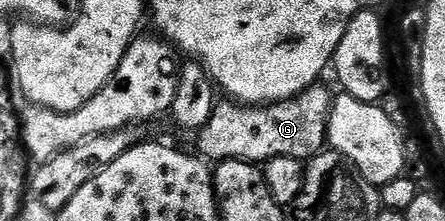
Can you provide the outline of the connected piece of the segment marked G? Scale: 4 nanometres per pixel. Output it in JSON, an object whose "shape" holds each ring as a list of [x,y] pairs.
{"shape":[[[317,85],[281,103],[241,105],[235,101],[217,102],[210,121],[198,132],[199,154],[209,160],[241,159],[257,165],[274,157],[311,160],[325,150],[328,142],[328,114],[333,98],[333,92]]]}

